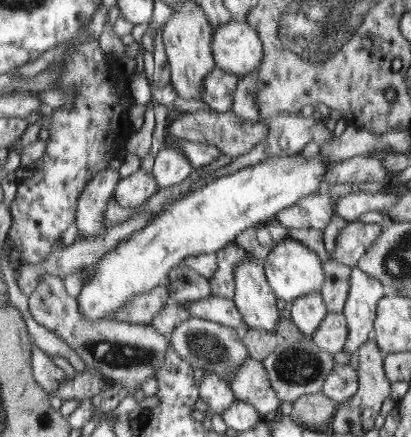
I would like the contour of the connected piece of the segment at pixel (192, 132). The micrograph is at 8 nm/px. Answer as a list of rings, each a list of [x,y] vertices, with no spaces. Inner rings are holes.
[[[231,110],[223,112],[182,112],[177,118],[168,120],[166,128],[169,130],[170,138],[187,139],[194,143],[213,144],[217,149],[220,149],[221,155],[229,156],[229,158],[233,158],[234,160],[253,149],[257,143],[265,141],[265,137],[269,133],[269,126],[267,126],[266,120],[249,122],[249,120],[239,118]]]

